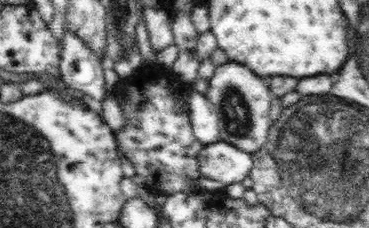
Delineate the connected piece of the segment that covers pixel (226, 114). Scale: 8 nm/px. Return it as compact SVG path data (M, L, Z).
M234 61L216 67L209 80L207 98L218 114L221 140L250 154L255 153L267 141L272 120L270 106L273 98L266 78L246 65Z

